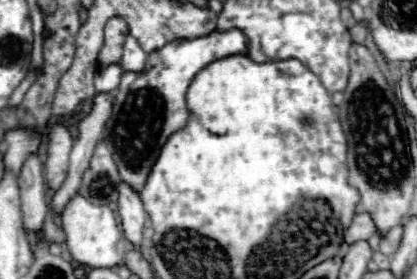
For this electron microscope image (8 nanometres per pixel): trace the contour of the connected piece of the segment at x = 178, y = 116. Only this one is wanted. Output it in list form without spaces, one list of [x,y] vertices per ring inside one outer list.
[[[241,29],[213,31],[197,39],[175,39],[163,49],[149,53],[143,71],[127,71],[123,75],[115,93],[113,113],[103,135],[105,143],[113,151],[113,159],[123,181],[129,181],[133,189],[141,191],[141,185],[145,183],[145,177],[149,175],[149,169],[157,161],[159,151],[169,135],[187,123],[189,111],[185,105],[185,93],[191,79],[211,61],[245,51],[247,37]]]

